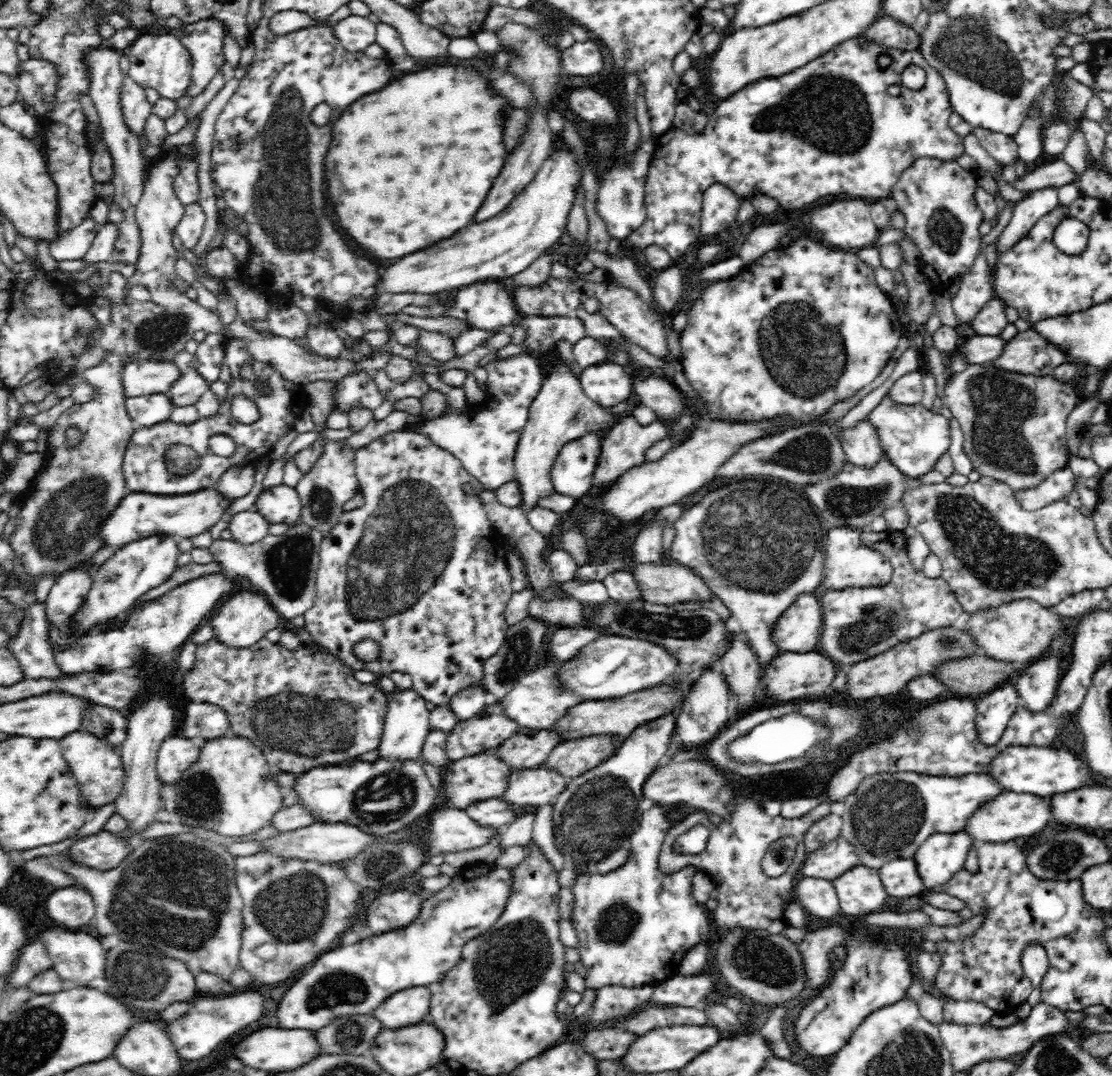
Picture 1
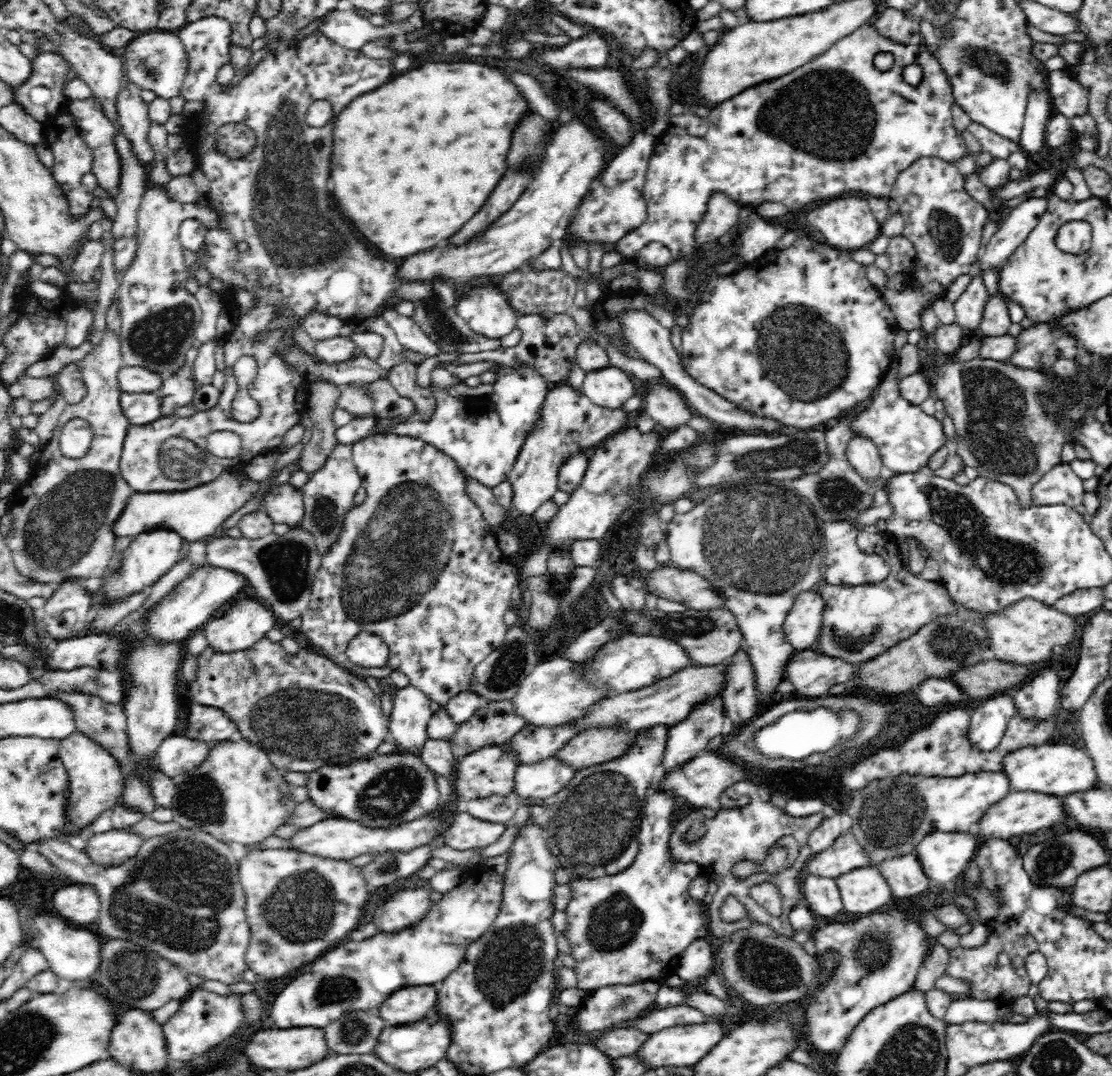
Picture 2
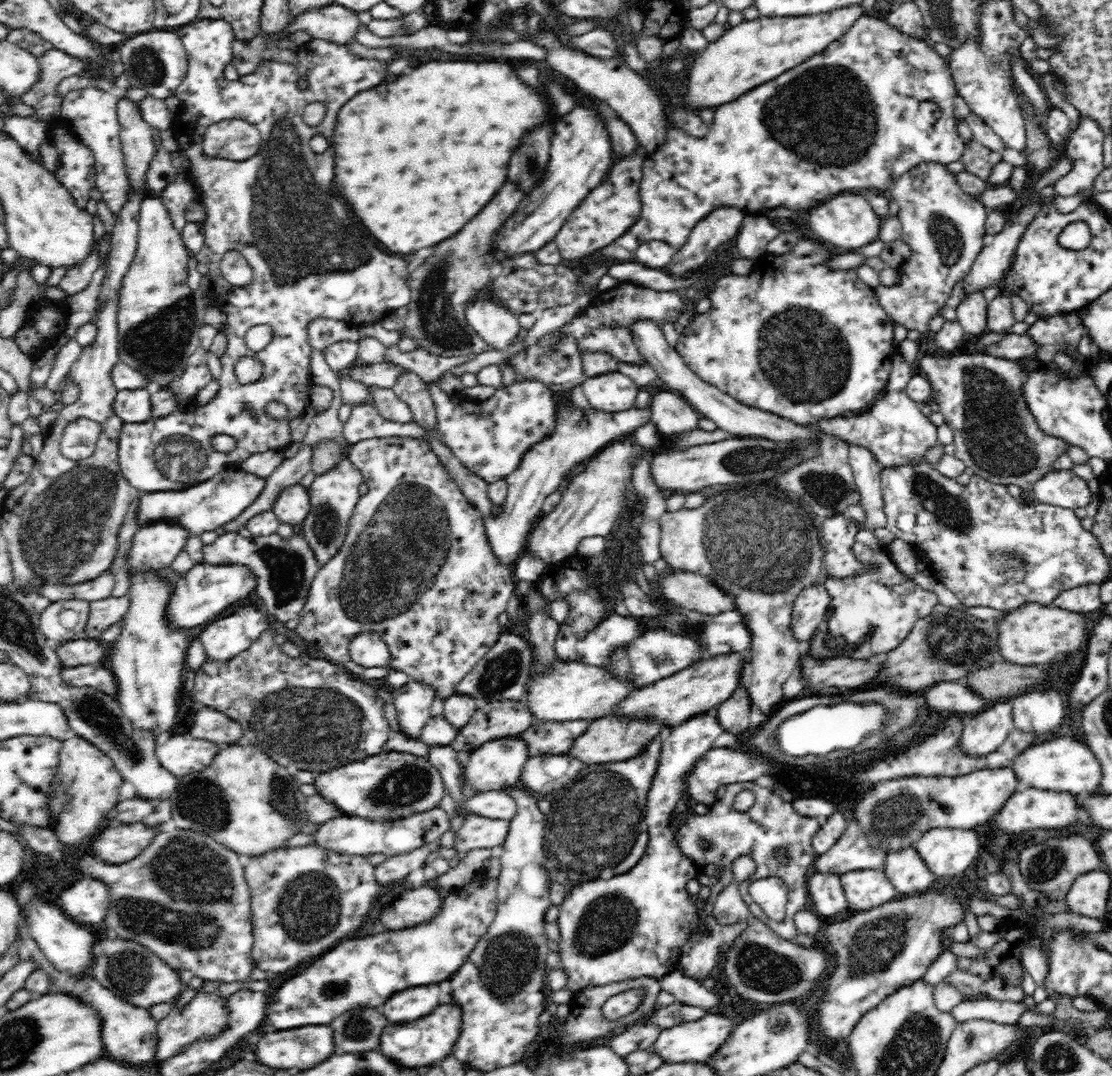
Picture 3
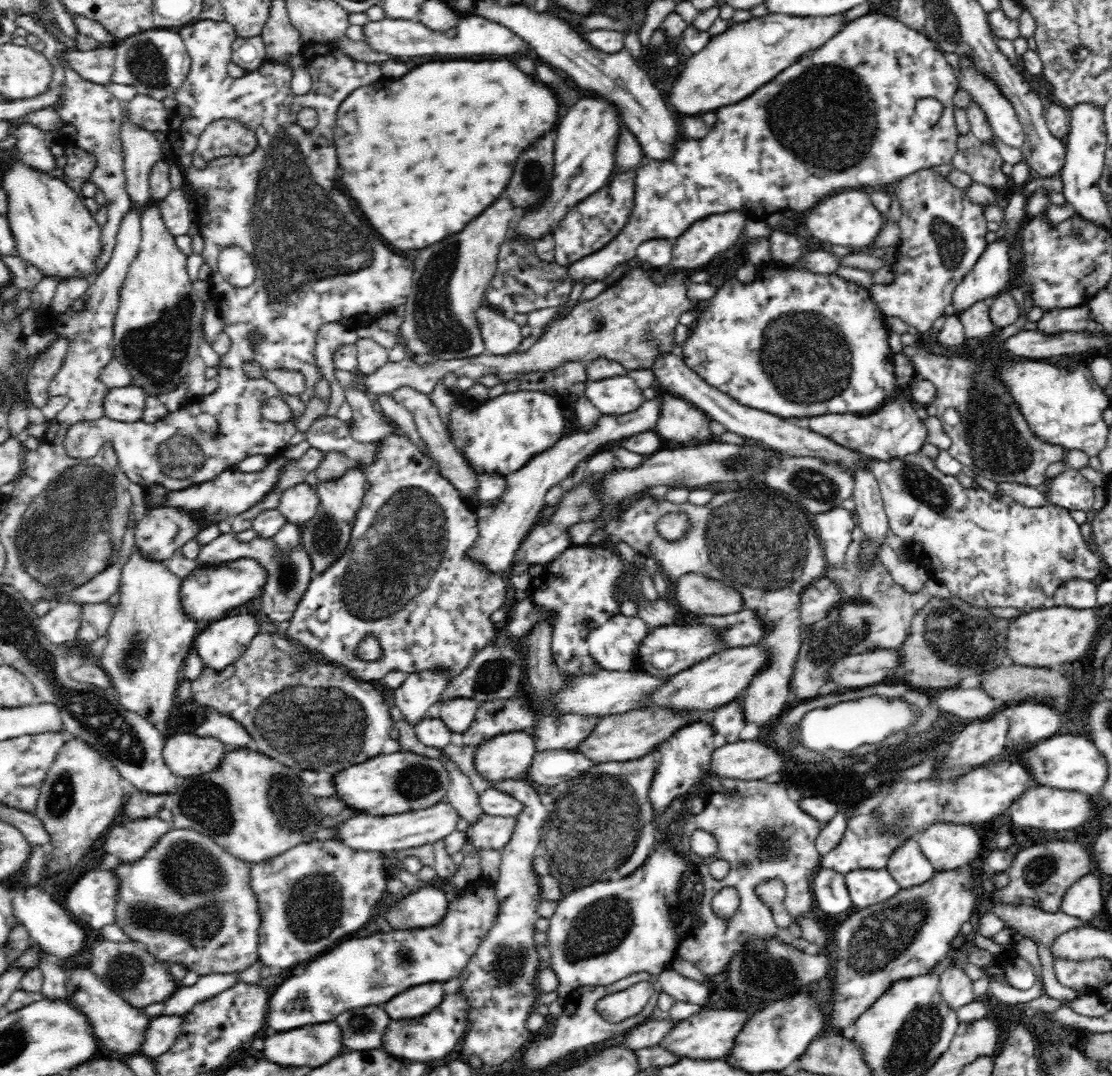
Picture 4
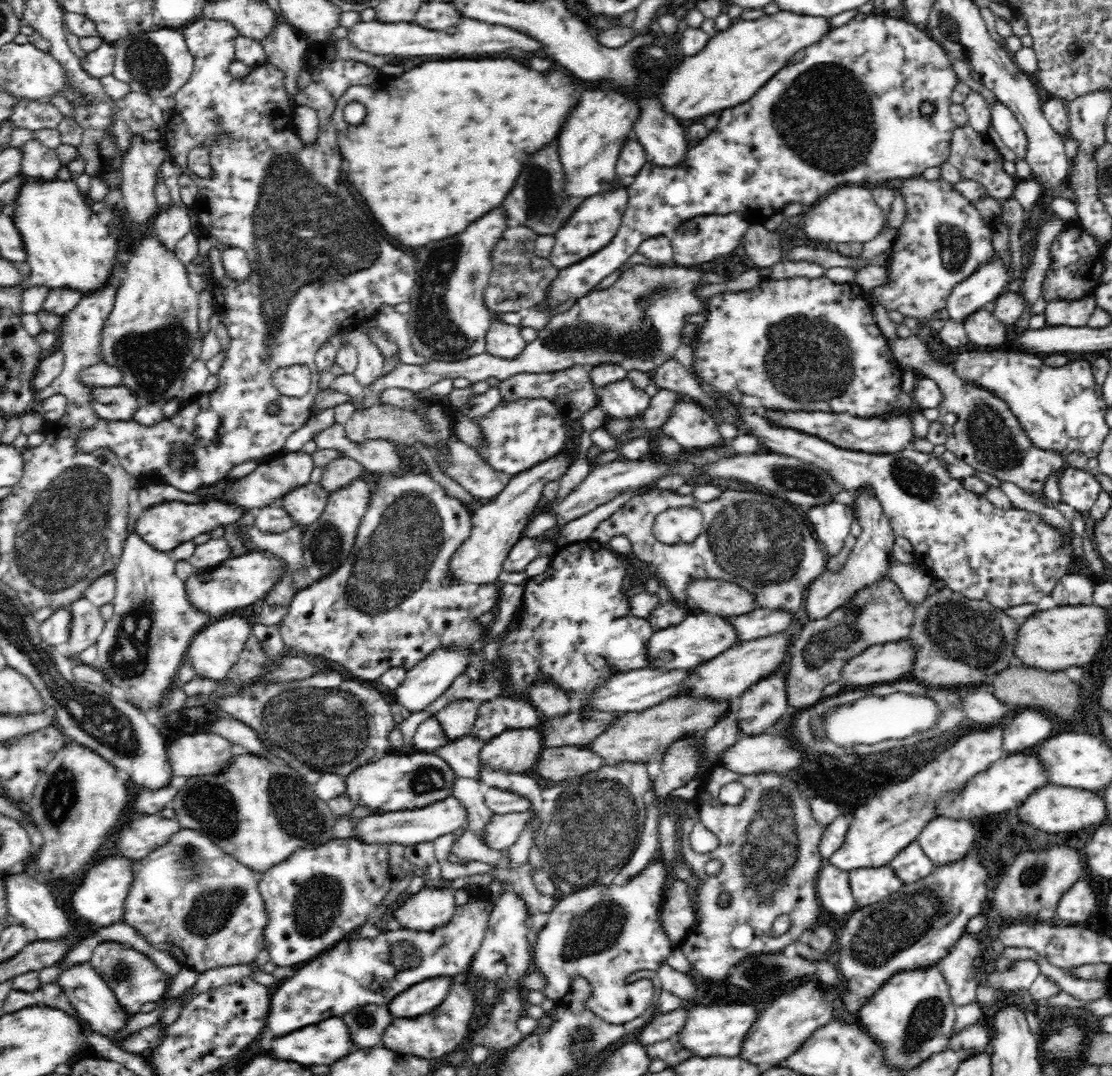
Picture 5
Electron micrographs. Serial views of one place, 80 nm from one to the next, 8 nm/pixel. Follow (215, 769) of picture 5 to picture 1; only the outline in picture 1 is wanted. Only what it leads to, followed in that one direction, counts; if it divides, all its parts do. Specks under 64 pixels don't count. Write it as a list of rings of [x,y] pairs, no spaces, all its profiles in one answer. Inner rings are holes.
[[[172,735],[164,739],[156,756],[156,772],[158,780],[164,784],[174,784],[180,780],[184,770],[190,768],[194,760],[198,760],[200,744],[198,741]]]

